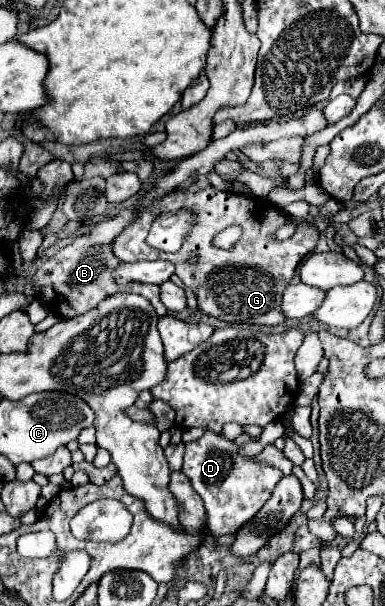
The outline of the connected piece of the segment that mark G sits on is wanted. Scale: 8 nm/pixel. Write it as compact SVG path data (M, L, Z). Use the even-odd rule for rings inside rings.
M207 186L199 192L175 190L165 196L165 204L155 206L157 212L179 212L183 208L191 210L195 216L195 224L185 238L179 252L169 254L149 248L145 244L149 224L153 222L153 212L141 212L141 218L125 228L113 244L113 252L121 262L139 262L139 260L169 260L175 264L175 274L183 280L187 288L191 288L197 296L197 308L209 316L221 318L225 322L247 322L247 324L263 324L276 326L285 320L281 316L281 296L283 290L289 286L297 264L301 258L311 252L319 242L319 228L301 218L293 218L271 204L267 198L251 198L247 194L233 194L219 190L215 186ZM295 222L297 230L287 240L277 240L275 232L287 224ZM227 226L241 226L245 238L241 244L233 246L229 252L217 250L211 246L211 240L217 232ZM197 256L195 264L189 264L189 258Z

